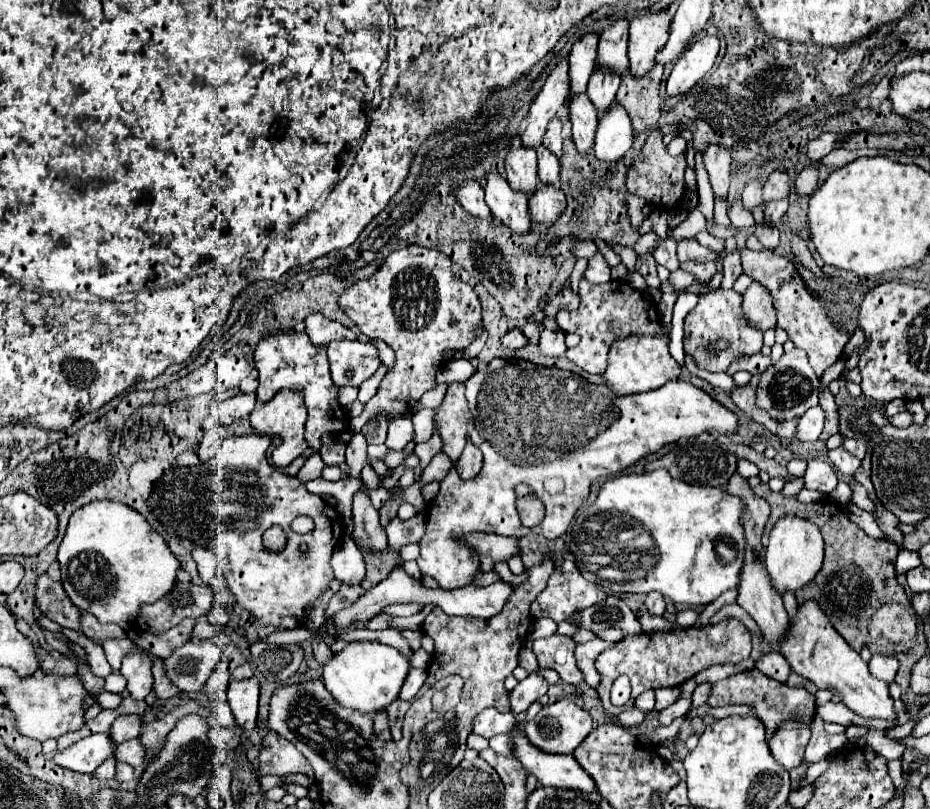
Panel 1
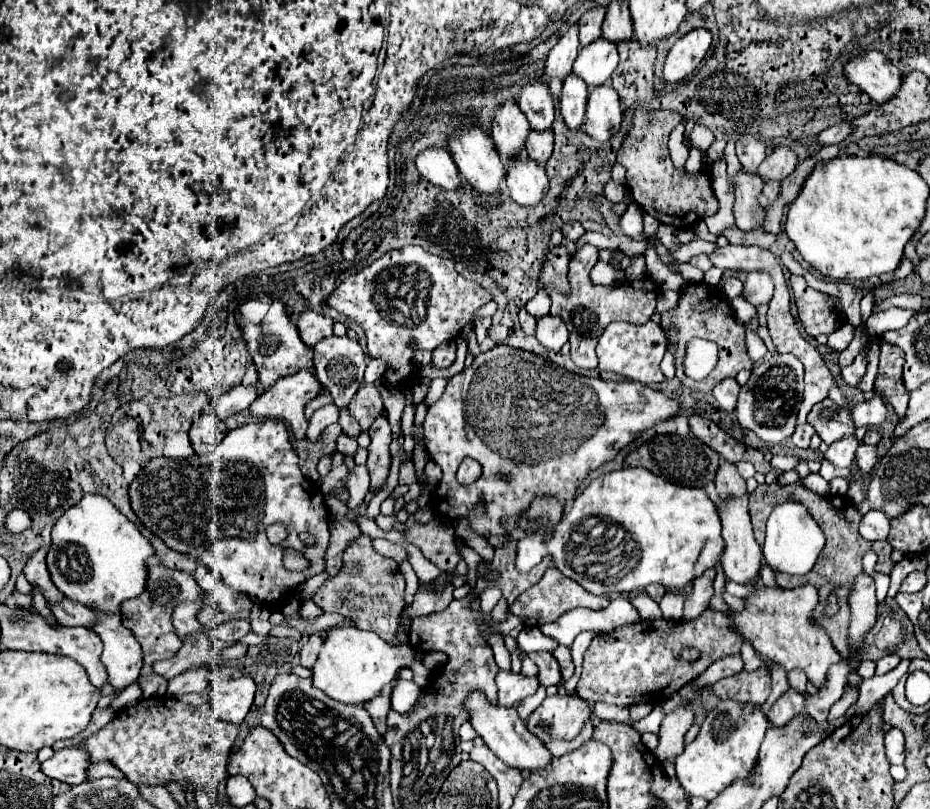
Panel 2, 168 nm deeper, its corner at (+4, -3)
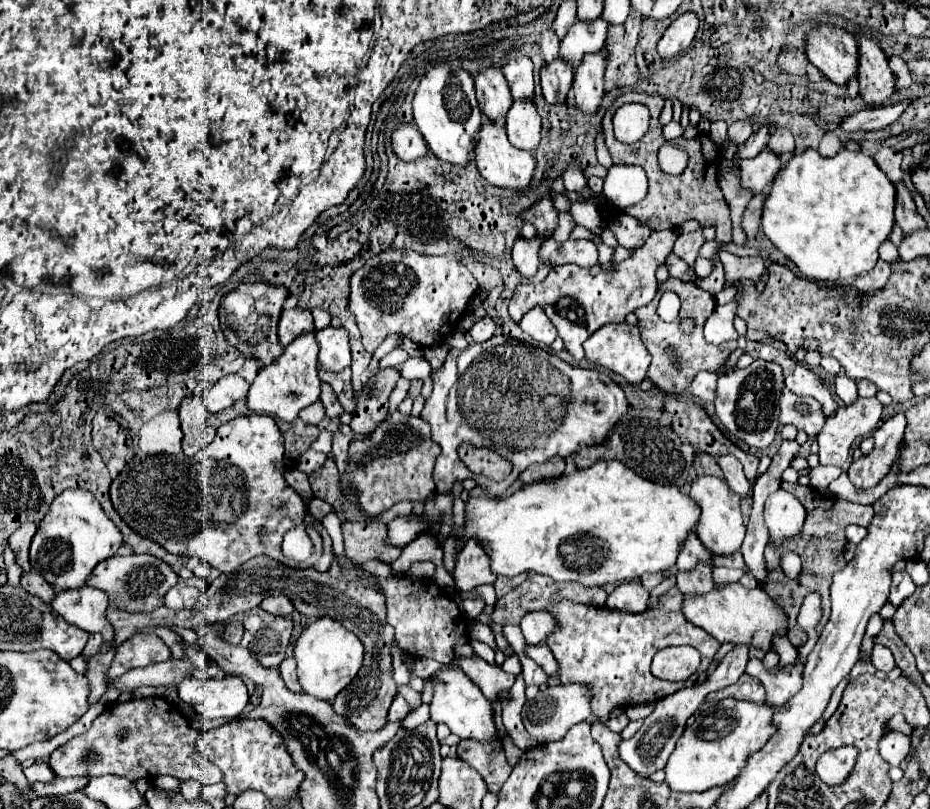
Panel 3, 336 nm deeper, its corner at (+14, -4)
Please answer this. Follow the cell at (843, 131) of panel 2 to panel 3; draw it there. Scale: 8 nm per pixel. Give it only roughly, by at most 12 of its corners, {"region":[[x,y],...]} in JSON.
{"region":[[912,99],[858,111],[842,131],[878,131],[894,123]]}

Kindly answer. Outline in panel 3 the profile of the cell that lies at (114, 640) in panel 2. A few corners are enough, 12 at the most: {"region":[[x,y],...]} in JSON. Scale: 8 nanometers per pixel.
{"region":[[88,585],[58,591],[50,605],[88,633],[114,631],[104,591]]}

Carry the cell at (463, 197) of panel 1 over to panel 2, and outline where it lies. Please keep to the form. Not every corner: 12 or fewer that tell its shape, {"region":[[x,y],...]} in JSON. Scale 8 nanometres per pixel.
{"region":[[428,148],[416,168],[434,186],[462,188],[446,150]]}

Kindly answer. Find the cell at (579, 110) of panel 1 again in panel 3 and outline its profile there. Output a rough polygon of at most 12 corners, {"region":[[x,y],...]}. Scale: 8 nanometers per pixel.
{"region":[[554,59],[540,69],[548,103],[564,103],[572,87],[570,63]]}

